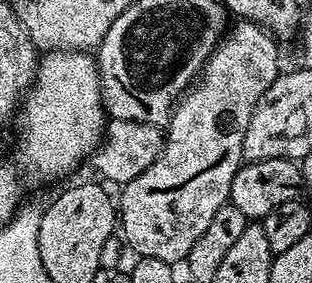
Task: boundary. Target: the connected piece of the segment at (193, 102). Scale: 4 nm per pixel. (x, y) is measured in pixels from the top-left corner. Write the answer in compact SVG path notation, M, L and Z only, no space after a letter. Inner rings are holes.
M238 20L236 24L213 50L192 88L177 102L163 133L165 145L159 159L155 159L155 163L151 163L151 167L147 167L143 175L135 175L135 179L131 179L120 190L119 229L120 232L125 232L125 241L134 249L137 257L163 259L170 263L184 262L191 247L195 247L195 239L199 239L199 235L207 231L215 211L219 211L219 207L229 201L231 183L243 164L241 156L247 123L251 123L251 115L259 99L279 75L278 42L273 34L253 21Z

